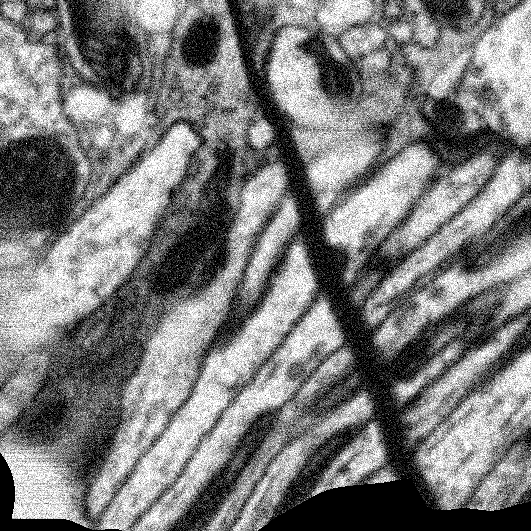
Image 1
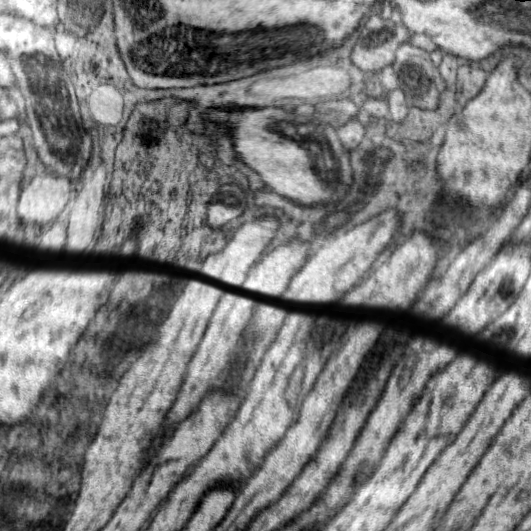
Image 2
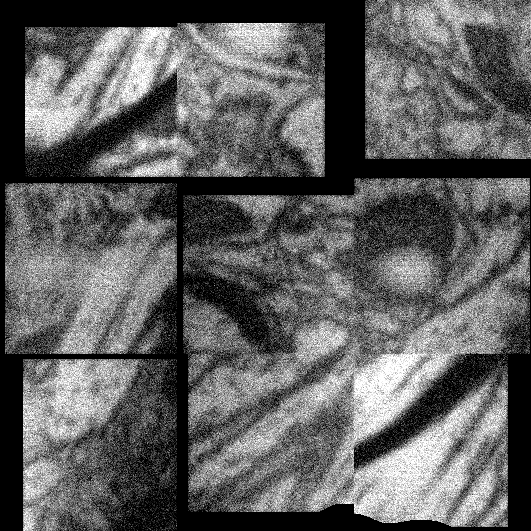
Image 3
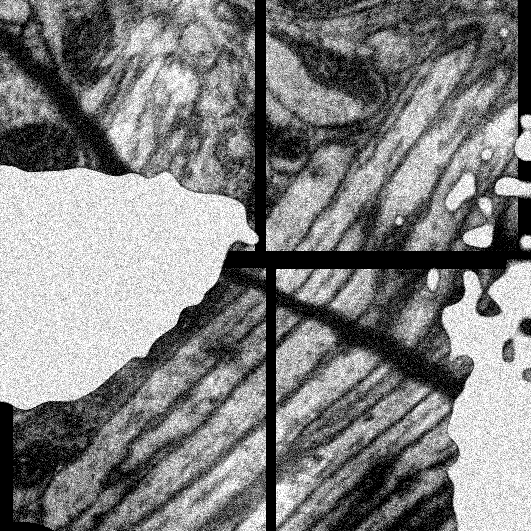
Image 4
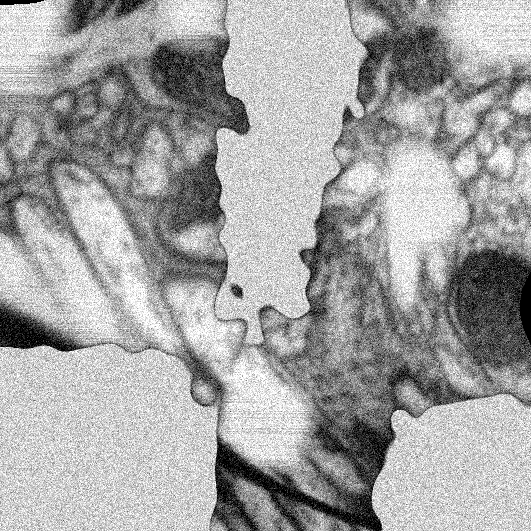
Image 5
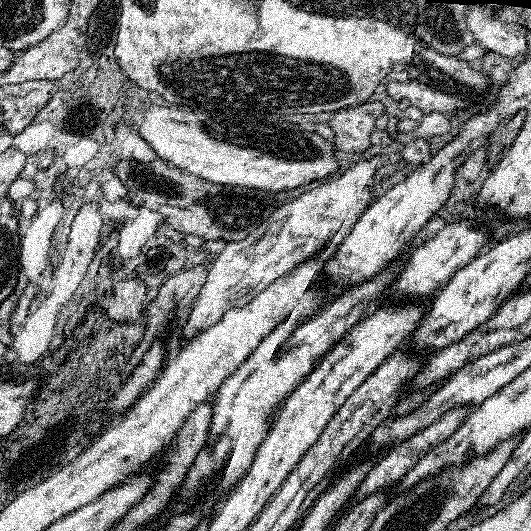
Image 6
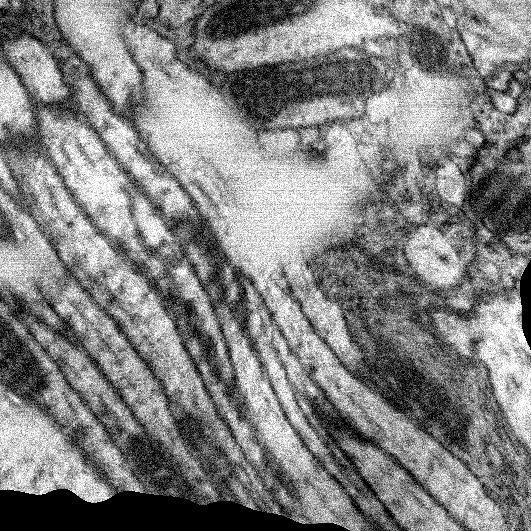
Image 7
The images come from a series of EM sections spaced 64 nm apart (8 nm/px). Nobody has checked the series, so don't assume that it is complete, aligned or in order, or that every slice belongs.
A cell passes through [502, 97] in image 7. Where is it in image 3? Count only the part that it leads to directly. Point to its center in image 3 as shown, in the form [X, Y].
[411, 80]

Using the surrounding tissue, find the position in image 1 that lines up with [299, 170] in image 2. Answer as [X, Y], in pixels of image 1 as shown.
[306, 82]

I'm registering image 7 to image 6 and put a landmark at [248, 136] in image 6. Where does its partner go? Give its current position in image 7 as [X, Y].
[262, 10]

